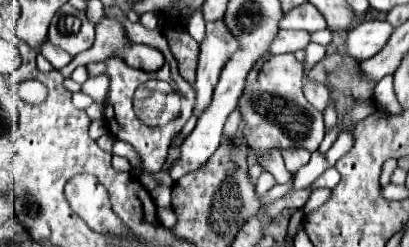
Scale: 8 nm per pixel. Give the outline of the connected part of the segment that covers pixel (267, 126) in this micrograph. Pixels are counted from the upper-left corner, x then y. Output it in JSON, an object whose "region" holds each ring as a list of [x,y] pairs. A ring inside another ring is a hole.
{"region":[[[274,55],[264,63],[258,81],[244,89],[238,107],[246,123],[244,135],[252,147],[252,155],[268,151],[272,147],[306,147],[316,151],[324,139],[324,119],[308,105],[302,93],[302,63],[294,55]]]}

